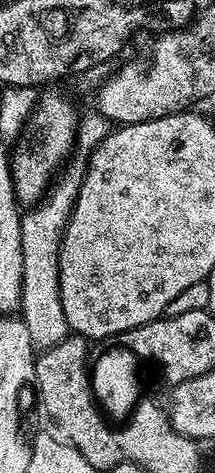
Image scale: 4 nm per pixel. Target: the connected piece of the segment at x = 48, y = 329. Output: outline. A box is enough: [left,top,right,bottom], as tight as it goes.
[19,112,111,352]

